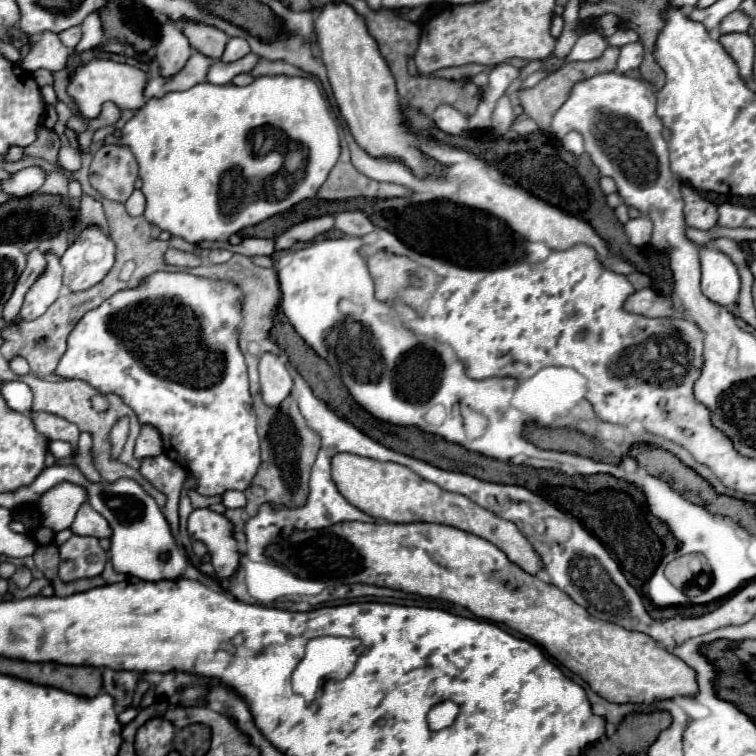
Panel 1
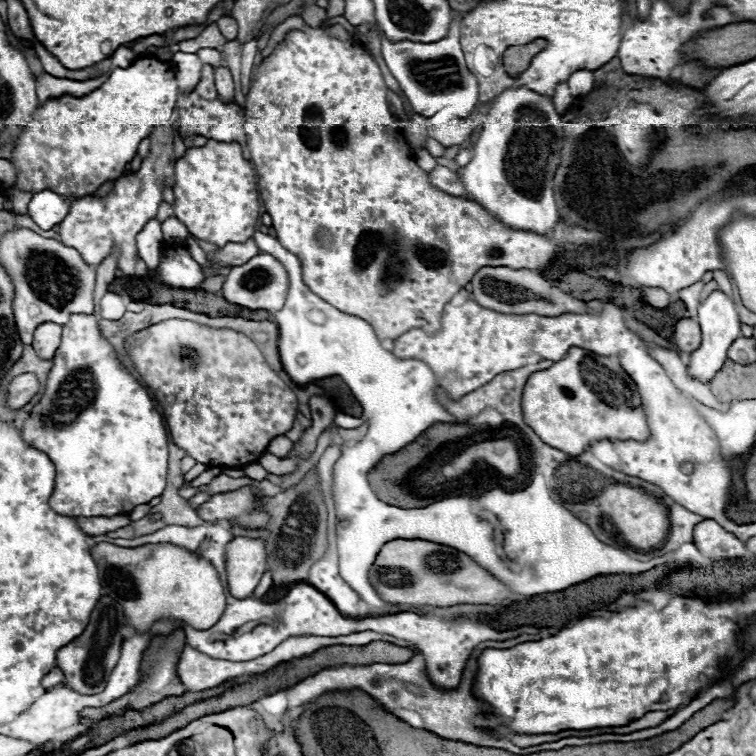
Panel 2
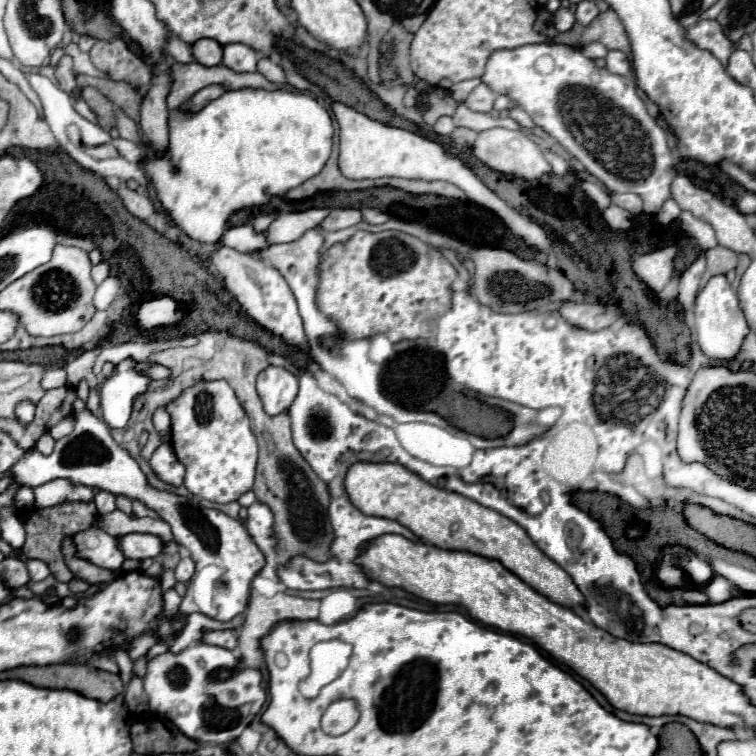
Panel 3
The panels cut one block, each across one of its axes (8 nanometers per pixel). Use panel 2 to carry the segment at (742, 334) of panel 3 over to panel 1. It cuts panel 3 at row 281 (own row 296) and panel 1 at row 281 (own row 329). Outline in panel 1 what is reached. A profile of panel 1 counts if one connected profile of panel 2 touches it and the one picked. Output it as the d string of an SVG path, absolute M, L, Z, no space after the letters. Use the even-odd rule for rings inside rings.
M712 246L700 248L702 262L702 294L720 304L732 308L740 294L740 276L734 262Z

